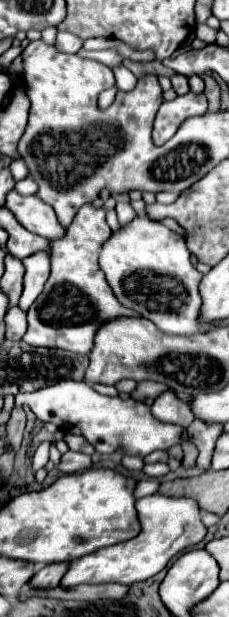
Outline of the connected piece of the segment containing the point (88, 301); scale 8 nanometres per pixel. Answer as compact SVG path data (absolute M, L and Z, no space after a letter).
M87 203L77 211L71 229L67 229L65 235L61 239L49 241L51 275L45 283L43 293L33 301L27 311L29 329L23 337L25 343L31 343L33 347L53 347L73 353L89 353L99 323L105 323L115 315L137 315L115 299L109 283L105 281L105 275L99 271L99 247L105 243L107 237L111 237L111 229L105 221L105 209Z

